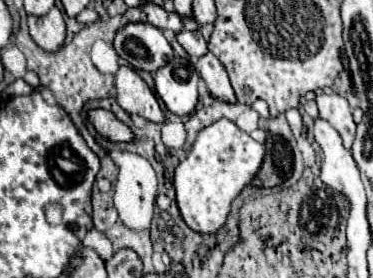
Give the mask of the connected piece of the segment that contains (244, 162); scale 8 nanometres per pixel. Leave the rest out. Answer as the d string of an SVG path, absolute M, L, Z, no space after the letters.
M219 119L213 125L201 129L195 145L177 165L173 177L177 207L187 227L203 235L219 231L227 221L233 199L259 171L263 155L265 147L229 119Z

